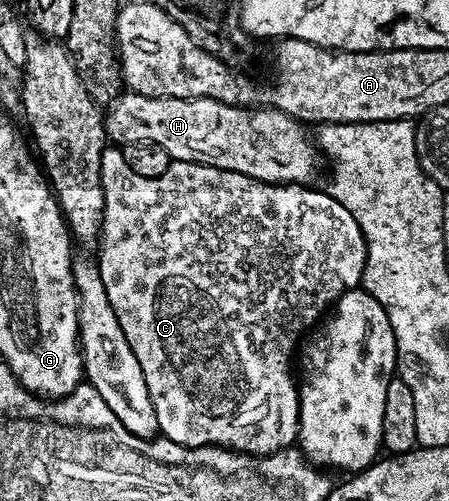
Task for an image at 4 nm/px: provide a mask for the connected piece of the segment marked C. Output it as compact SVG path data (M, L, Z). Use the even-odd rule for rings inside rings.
M107 146L102 151L100 178L104 210L102 231L96 245L98 273L104 282L108 302L116 314L116 322L120 322L124 338L128 338L128 346L132 346L132 354L136 354L140 370L144 370L144 382L156 410L158 432L166 435L172 443L183 444L186 448L223 444L235 453L245 452L247 456L267 456L291 447L298 439L299 385L295 373L294 376L290 373L290 359L293 356L295 359L300 341L323 319L324 313L340 299L343 292L361 285L362 271L366 265L366 239L362 237L356 218L352 218L352 214L344 210L344 206L340 206L329 191L317 192L314 186L300 184L265 184L244 174L183 160L171 160L164 174L144 178L133 172L128 162L124 162L124 154L118 146Z

